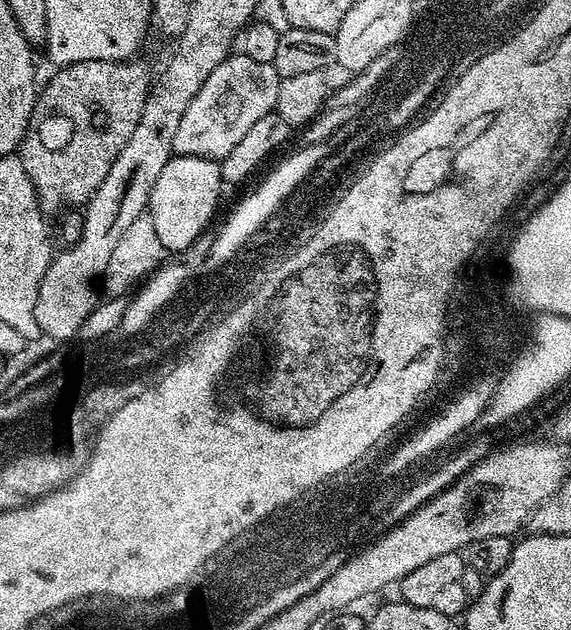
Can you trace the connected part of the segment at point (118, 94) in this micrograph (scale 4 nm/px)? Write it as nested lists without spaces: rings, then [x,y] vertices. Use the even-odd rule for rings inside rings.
[[[78,61],[69,67],[59,68],[55,72],[57,75],[45,87],[43,84],[37,94],[24,139],[20,142],[18,157],[34,185],[40,208],[45,213],[60,213],[69,205],[87,204],[98,185],[106,181],[106,173],[110,173],[110,165],[118,153],[122,153],[126,141],[130,141],[130,133],[138,129],[154,75],[148,72],[146,64],[136,62]]]

